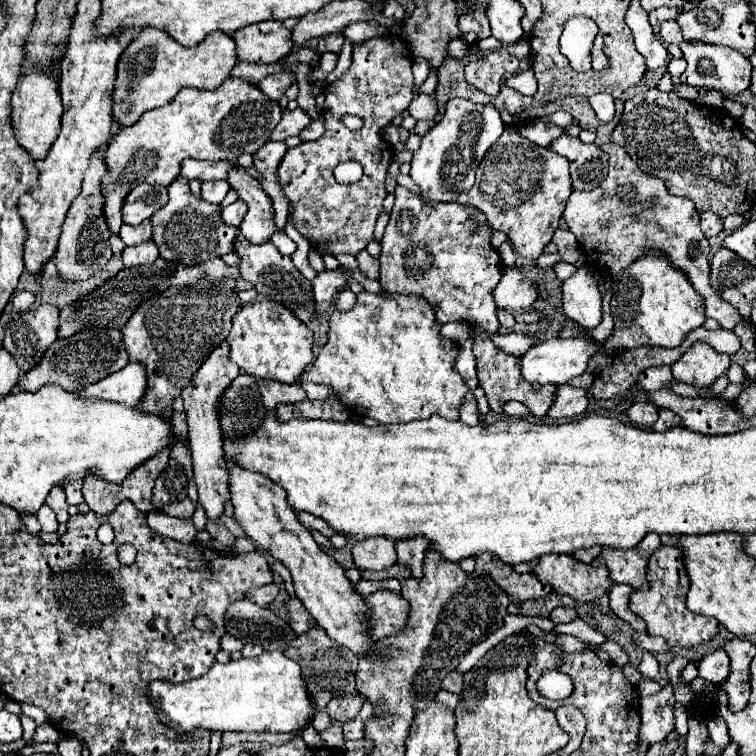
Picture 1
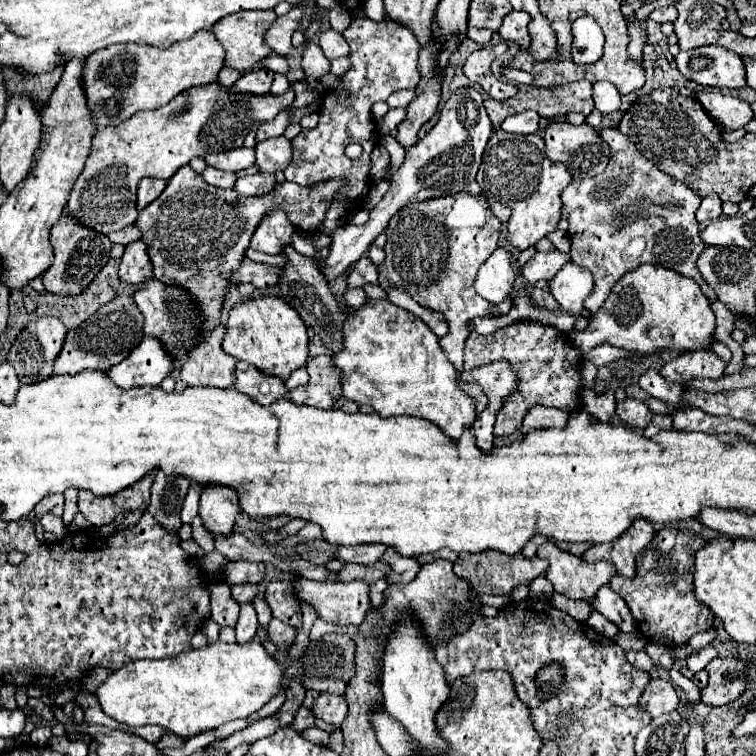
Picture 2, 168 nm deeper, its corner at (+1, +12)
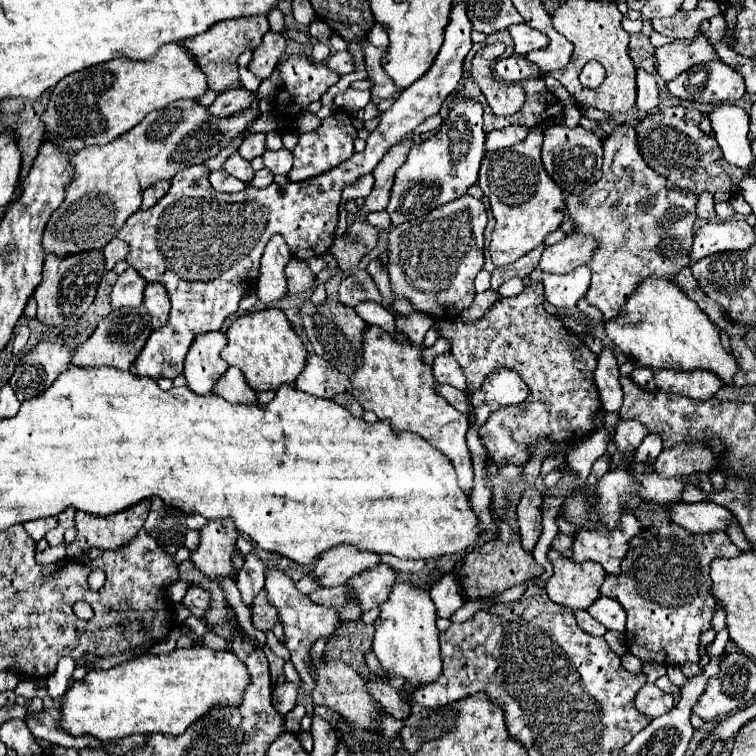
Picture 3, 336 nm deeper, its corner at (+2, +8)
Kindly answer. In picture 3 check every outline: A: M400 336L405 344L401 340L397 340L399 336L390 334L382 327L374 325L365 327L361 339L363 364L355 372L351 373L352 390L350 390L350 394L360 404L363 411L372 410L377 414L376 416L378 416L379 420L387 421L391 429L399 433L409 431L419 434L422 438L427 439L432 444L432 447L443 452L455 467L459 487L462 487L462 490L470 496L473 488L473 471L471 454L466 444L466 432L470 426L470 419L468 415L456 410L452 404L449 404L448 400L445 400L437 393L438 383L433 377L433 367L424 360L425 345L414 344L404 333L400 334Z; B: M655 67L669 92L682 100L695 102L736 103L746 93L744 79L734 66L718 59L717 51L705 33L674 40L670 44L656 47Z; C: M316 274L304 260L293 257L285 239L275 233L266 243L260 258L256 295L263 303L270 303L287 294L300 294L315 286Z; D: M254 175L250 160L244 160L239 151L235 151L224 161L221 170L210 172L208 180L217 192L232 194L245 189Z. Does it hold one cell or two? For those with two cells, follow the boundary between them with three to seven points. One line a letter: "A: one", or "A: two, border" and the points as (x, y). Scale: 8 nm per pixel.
A: one
B: two, border (718, 59), (691, 65), (666, 83)
C: two, border (294, 257), (283, 269), (288, 293)
D: two, border (221, 169), (234, 176), (246, 183)

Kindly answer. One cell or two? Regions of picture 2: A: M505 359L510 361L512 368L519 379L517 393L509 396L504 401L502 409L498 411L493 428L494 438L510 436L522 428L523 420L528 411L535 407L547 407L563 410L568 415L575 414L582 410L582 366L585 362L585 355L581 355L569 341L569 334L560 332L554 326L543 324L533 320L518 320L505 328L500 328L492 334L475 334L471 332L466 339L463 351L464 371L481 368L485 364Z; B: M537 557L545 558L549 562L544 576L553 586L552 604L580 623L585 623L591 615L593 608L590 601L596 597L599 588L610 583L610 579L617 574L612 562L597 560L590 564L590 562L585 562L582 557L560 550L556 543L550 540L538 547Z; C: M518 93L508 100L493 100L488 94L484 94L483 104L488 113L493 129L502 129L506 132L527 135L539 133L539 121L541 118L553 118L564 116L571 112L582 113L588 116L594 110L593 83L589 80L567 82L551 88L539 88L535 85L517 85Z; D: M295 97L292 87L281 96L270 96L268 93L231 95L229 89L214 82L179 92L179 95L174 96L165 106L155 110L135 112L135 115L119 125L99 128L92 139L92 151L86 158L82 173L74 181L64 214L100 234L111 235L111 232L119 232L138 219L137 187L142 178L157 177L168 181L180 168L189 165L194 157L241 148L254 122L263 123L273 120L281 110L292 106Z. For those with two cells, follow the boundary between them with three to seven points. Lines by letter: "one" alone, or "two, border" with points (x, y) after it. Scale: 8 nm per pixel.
A: one
B: two, border (553, 593), (559, 592), (570, 598), (583, 599), (589, 602)
C: two, border (541, 117), (535, 111), (524, 110), (509, 115), (500, 124), (501, 128)
D: one

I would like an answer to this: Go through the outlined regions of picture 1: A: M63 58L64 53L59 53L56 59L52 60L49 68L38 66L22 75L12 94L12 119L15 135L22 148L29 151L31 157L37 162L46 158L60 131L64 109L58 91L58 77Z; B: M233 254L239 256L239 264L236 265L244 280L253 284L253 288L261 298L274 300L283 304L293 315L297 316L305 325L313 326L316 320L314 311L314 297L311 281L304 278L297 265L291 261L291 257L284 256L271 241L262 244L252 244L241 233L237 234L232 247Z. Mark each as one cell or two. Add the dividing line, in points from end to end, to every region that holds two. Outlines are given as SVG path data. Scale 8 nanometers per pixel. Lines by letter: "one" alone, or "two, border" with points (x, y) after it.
A: one
B: one

